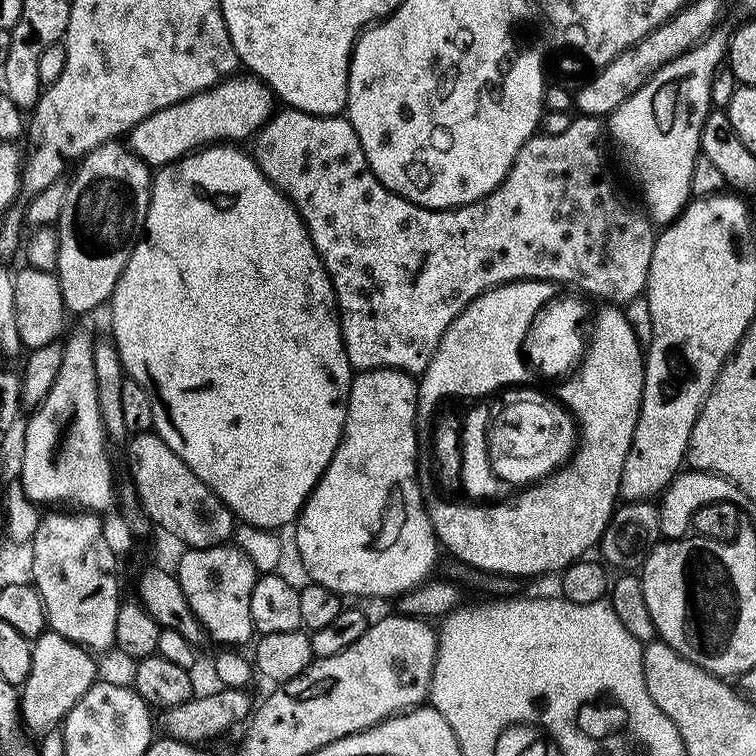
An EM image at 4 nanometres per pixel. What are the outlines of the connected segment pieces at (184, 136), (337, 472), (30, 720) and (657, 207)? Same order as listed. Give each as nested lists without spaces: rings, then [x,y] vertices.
[[[233,74],[213,88],[194,94],[188,100],[180,100],[174,106],[166,106],[166,110],[158,110],[150,114],[150,118],[138,122],[130,133],[132,151],[145,164],[159,170],[202,148],[221,142],[244,142],[240,140],[255,137],[274,115],[274,93],[256,76],[240,75]]]
[[[369,368],[357,371],[352,377],[344,437],[294,525],[296,548],[308,571],[307,579],[334,590],[341,598],[399,598],[435,573],[432,571],[436,568],[436,555],[442,548],[428,517],[424,493],[420,491],[416,426],[419,402],[417,377],[407,372],[396,368]]]
[[[51,630],[41,632],[32,640],[30,674],[20,693],[20,714],[29,733],[43,734],[57,727],[82,698],[82,694],[97,683],[96,664],[91,658],[82,645],[75,644],[70,638],[62,638],[62,634]]]
[[[720,31],[709,32],[708,37],[689,52],[683,52],[681,56],[662,66],[662,70],[655,72],[637,92],[630,94],[630,98],[622,102],[622,106],[618,106],[618,110],[614,110],[611,116],[607,117],[607,131],[616,139],[617,146],[624,151],[624,160],[636,175],[636,184],[640,187],[639,199],[653,225],[667,226],[677,220],[692,196],[691,175],[695,160],[701,154],[702,130],[712,108],[710,86],[714,82],[716,71],[725,63],[728,54],[729,33]]]

